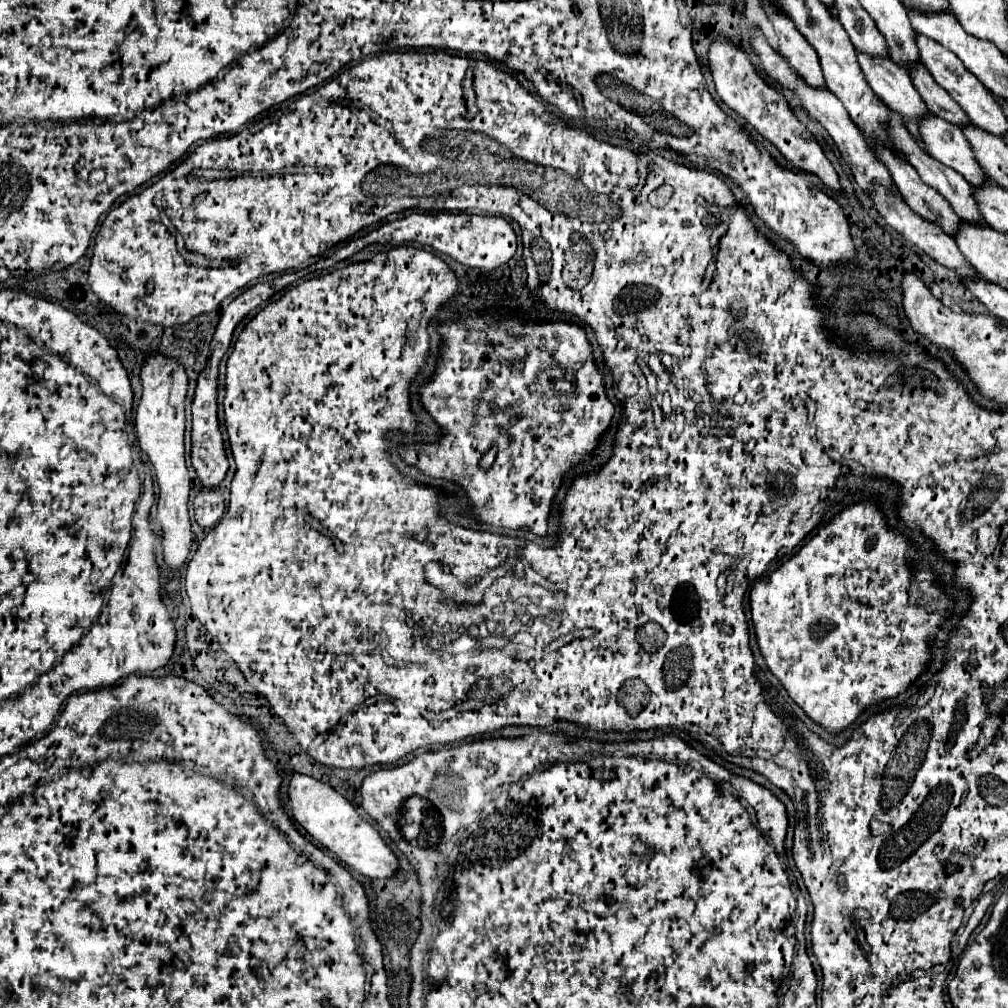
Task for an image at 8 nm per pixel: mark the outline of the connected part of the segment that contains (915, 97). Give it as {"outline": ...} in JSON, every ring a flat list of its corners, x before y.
{"outline":[[856,52,856,56,866,82,888,108,900,112,906,120,916,120,928,114,924,100,912,86,904,68,898,68,890,58,878,60,878,56,866,56,864,52]]}

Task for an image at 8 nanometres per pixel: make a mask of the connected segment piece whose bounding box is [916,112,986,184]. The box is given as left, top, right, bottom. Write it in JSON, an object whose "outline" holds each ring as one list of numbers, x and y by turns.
{"outline":[[932,112,930,116,926,116,926,120,916,122,918,122,918,134,922,136,922,142,926,144,930,156,960,172,970,184,980,184,986,180,984,172,974,160,970,144,966,142,958,126,934,116]]}

